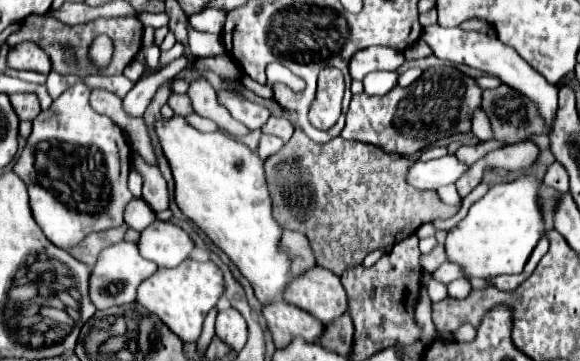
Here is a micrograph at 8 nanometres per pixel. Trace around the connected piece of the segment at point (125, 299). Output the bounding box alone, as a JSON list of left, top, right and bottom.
[90,241,158,309]

